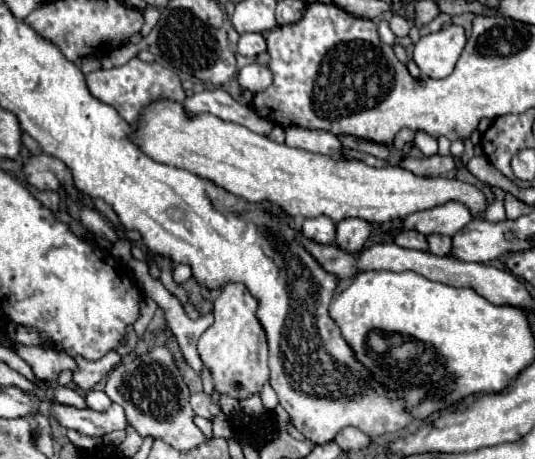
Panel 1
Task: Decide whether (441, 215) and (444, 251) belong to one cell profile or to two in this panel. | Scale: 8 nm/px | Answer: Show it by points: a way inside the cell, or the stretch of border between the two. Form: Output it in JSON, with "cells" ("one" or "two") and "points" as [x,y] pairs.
{"cells":"two","points":[[426,236],[437,234],[446,235],[452,238]]}

